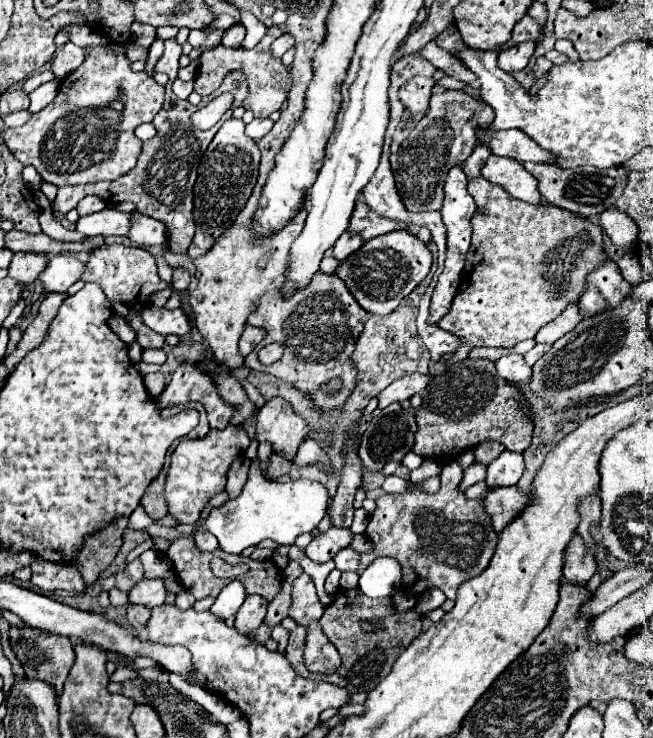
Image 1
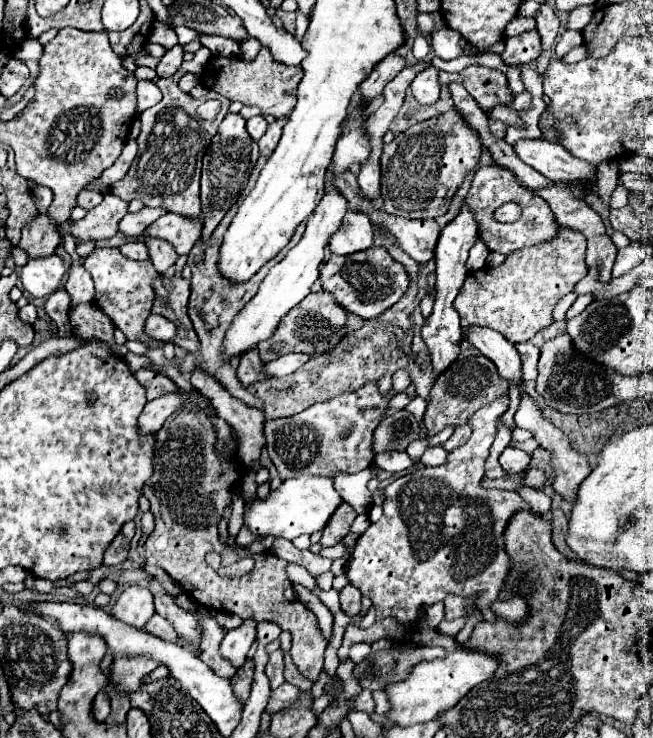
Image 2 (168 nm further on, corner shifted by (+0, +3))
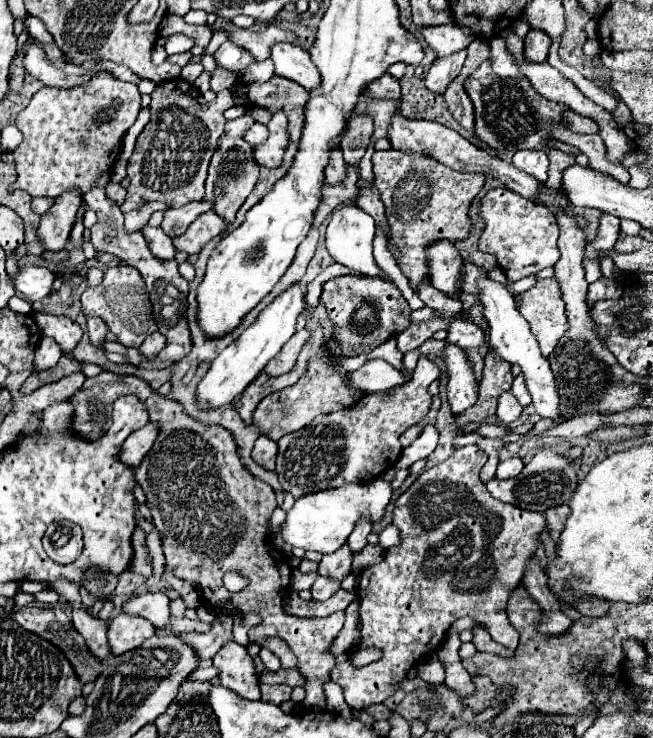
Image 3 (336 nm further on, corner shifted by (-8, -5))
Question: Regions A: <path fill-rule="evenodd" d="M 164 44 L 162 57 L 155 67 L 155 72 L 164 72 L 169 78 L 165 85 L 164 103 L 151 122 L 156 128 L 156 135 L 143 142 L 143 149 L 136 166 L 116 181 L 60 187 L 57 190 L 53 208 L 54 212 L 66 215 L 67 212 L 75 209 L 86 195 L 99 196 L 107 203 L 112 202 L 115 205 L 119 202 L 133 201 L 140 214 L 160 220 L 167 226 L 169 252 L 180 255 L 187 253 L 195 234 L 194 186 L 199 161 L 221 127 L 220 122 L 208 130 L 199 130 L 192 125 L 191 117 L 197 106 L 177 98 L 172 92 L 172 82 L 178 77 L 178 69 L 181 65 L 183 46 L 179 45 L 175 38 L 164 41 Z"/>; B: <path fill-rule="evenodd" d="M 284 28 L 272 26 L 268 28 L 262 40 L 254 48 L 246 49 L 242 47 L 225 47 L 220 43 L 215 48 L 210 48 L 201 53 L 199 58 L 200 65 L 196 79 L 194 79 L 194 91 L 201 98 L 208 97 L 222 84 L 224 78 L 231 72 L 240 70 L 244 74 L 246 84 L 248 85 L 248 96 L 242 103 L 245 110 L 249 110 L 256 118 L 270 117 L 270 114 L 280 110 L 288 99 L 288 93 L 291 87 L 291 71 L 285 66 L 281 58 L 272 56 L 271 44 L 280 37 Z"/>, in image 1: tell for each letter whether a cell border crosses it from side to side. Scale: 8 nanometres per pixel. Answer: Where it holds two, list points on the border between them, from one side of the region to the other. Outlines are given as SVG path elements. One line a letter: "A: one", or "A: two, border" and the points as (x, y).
A: one
B: one

